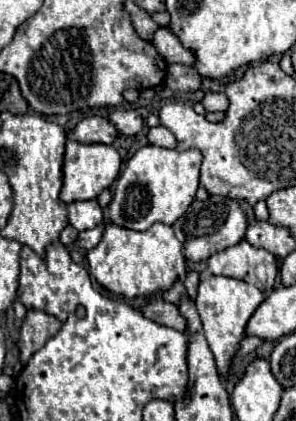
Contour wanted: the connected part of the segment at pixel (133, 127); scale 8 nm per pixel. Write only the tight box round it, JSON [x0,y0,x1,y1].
[107,110,143,136]

